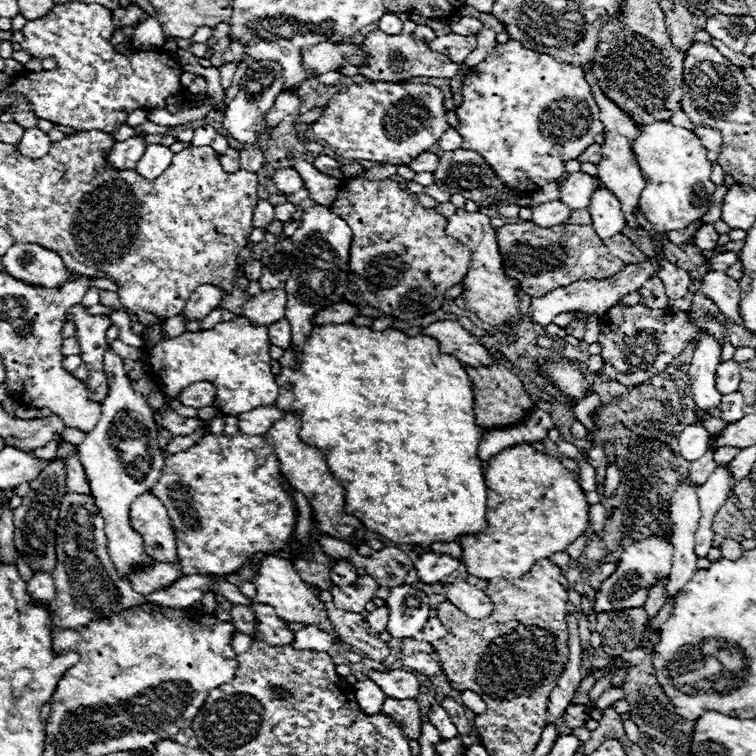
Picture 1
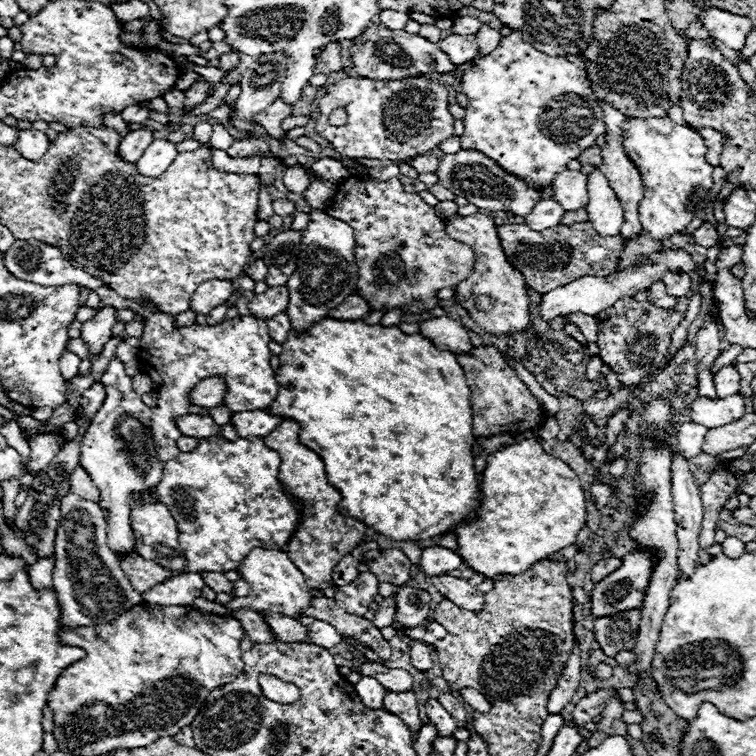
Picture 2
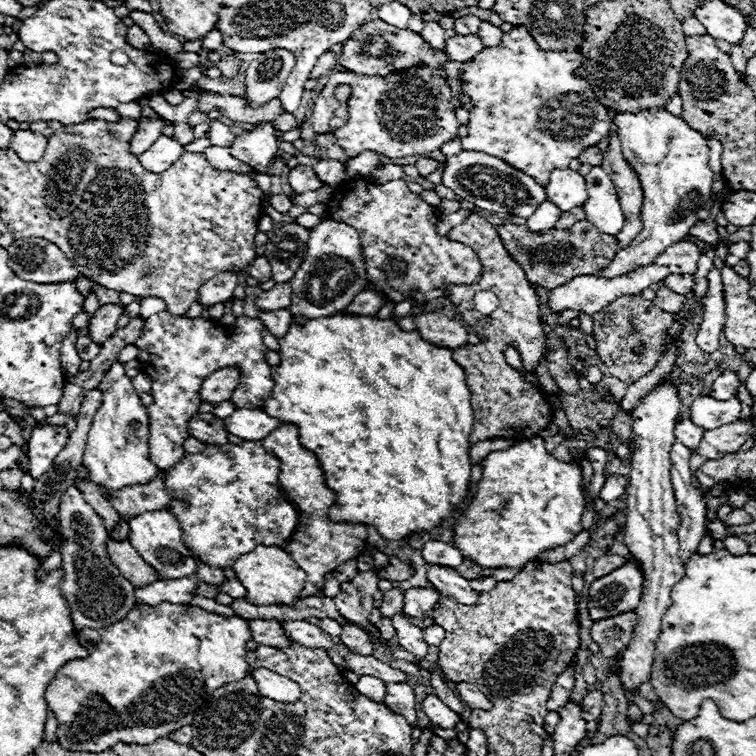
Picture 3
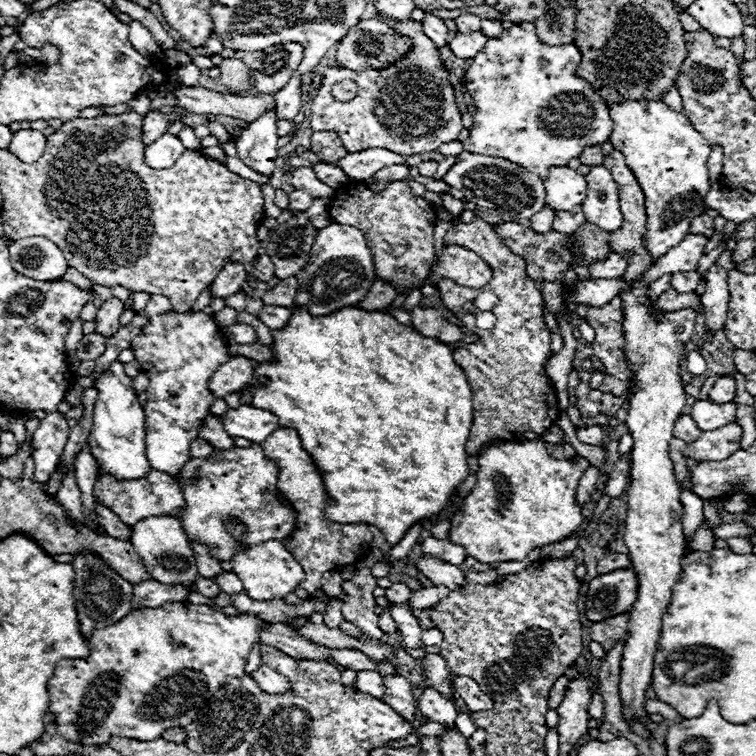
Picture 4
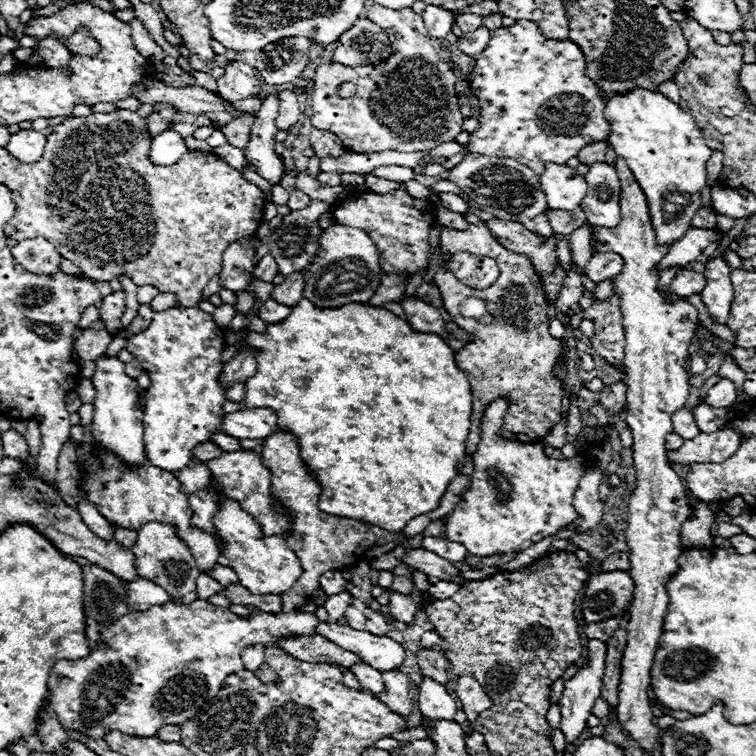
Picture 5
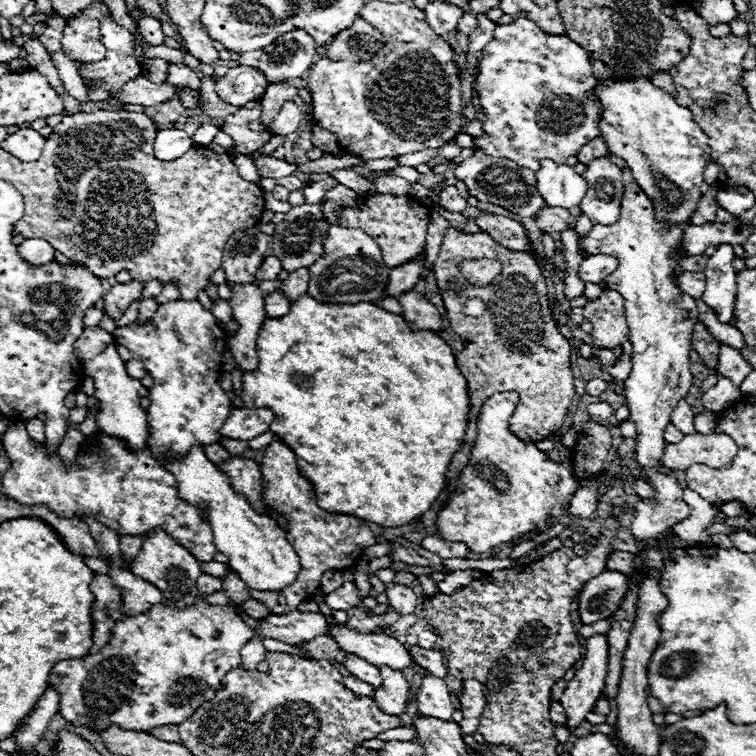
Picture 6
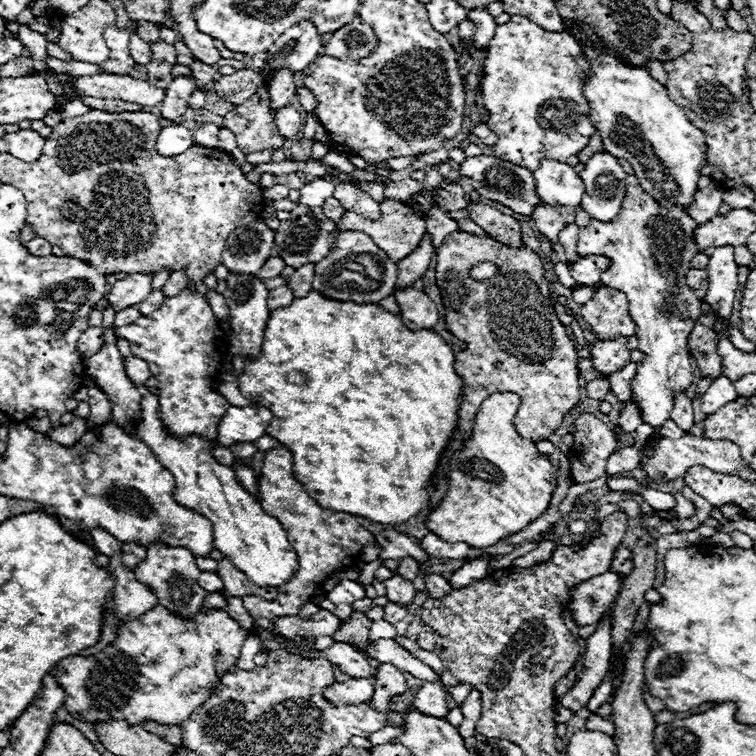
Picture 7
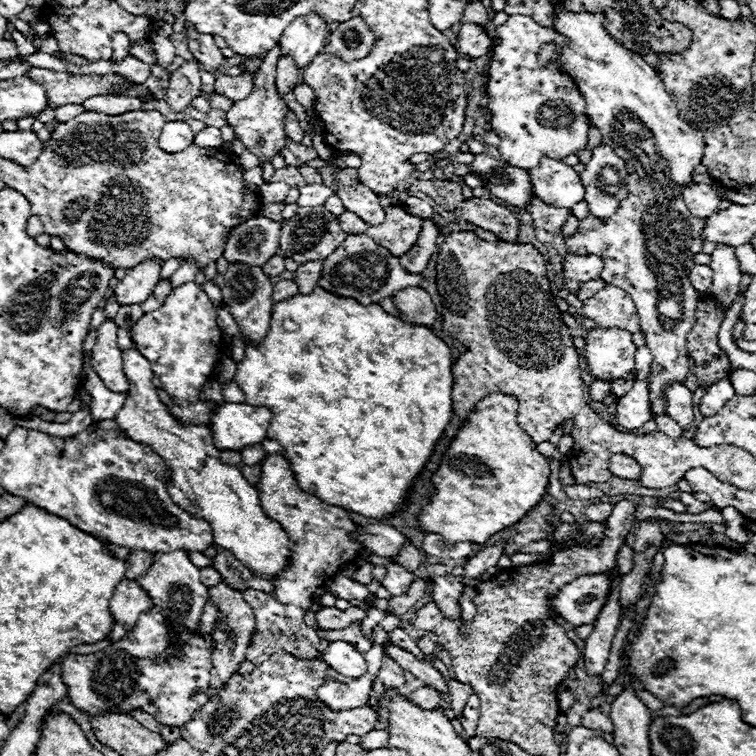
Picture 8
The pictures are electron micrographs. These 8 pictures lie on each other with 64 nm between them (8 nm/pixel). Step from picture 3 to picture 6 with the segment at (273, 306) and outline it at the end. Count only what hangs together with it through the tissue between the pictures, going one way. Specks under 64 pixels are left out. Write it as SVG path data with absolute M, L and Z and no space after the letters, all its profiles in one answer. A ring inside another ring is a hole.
M298 268L296 272L290 272L290 274L288 274L288 278L280 284L278 290L280 290L290 302L294 302L294 300L300 298L302 294L306 294L306 290L308 290L308 280L310 280L308 268Z

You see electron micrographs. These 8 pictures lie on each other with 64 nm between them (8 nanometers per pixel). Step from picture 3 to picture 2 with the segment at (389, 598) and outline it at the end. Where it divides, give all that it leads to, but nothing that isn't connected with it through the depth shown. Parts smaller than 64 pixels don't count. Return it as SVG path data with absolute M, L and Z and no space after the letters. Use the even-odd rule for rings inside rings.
M394 596L384 598L384 602L380 604L380 608L378 608L376 614L374 614L372 624L374 624L378 630L382 630L384 626L390 626L392 622L394 622Z

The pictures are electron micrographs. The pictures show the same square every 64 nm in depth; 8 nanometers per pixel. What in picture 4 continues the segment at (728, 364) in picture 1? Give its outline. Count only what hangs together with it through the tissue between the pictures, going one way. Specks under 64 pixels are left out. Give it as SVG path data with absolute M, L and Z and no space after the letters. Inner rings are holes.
M720 376L710 390L710 400L716 404L732 402L736 398L736 380L732 376Z

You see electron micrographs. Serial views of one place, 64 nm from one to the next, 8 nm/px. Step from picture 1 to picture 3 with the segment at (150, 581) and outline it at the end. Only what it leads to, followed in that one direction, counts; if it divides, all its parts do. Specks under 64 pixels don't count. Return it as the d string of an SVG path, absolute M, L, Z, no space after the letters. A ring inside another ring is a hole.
M108 540L108 554L122 572L122 576L126 576L126 580L130 580L136 588L142 588L158 580L158 572L142 560L142 556L132 548L130 542Z

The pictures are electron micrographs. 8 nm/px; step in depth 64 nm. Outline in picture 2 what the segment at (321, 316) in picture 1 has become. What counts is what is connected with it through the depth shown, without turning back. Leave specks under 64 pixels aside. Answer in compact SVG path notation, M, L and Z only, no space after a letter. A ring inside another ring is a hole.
M350 296L346 298L346 304L334 308L334 312L328 312L326 318L336 318L336 320L356 320L368 314L368 304L360 296Z

